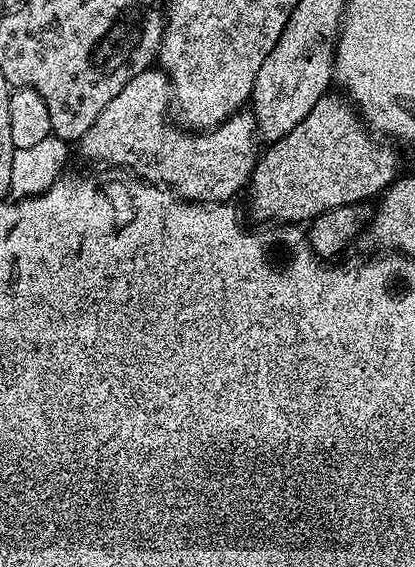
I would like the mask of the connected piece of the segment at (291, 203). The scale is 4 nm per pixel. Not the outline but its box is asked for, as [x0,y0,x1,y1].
[248,97,399,223]

